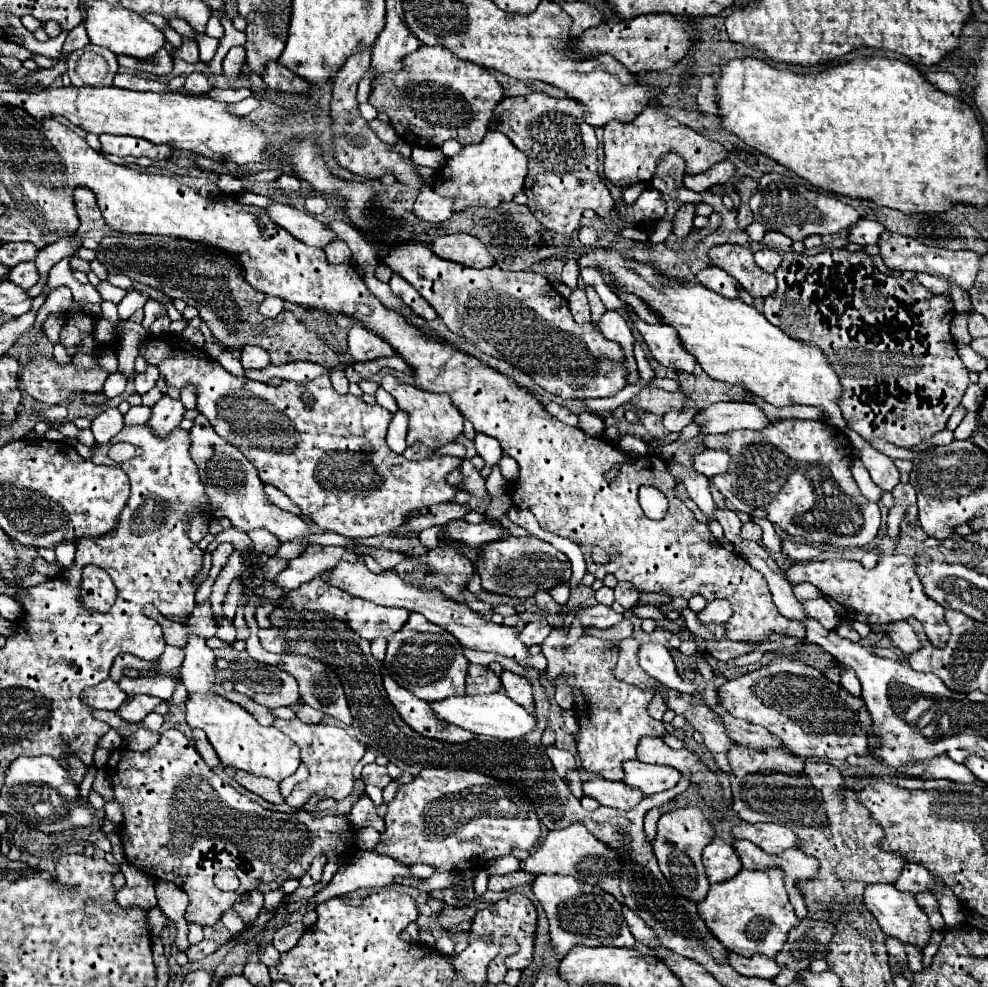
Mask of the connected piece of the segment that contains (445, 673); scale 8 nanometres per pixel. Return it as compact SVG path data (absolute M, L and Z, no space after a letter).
M411 613L405 627L387 639L387 655L383 665L401 687L419 699L441 701L453 695L465 695L469 661L463 655L461 643L449 631L429 623L419 613Z

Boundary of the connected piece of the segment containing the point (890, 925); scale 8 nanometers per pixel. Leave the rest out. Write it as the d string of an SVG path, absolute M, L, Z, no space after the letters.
M867 885L863 893L863 903L869 909L869 913L877 919L879 927L885 935L897 937L903 943L911 943L917 947L925 947L931 937L931 925L927 921L927 915L917 907L915 895L897 891L895 885Z

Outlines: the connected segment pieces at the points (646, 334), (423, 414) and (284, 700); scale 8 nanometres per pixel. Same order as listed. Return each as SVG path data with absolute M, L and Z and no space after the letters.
M631 315L635 329L643 335L645 343L649 345L653 357L665 365L665 367L673 367L679 371L687 371L691 373L695 367L695 357L685 349L685 345L681 343L677 331L673 331L673 327L669 325L647 325L643 323L637 315Z
M385 371L381 377L381 387L389 391L397 405L409 413L409 433L407 433L407 445L413 443L423 443L431 449L437 449L449 441L455 441L457 435L463 431L463 415L453 407L451 399L447 395L437 395L437 393L427 393L421 391L413 383L405 383L405 379L399 379L395 373Z
M241 659L229 667L225 673L235 681L235 691L255 699L257 703L275 707L295 707L301 703L299 683L293 675L253 659Z

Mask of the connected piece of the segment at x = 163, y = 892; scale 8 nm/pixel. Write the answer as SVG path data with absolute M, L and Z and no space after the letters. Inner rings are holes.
M151 879L153 887L155 887L155 895L159 899L159 907L161 911L177 925L179 933L177 933L177 947L183 951L189 947L189 941L187 941L187 923L183 919L185 915L185 909L189 905L189 897L183 889L179 889L177 885L169 883L169 881L163 881L163 879Z

